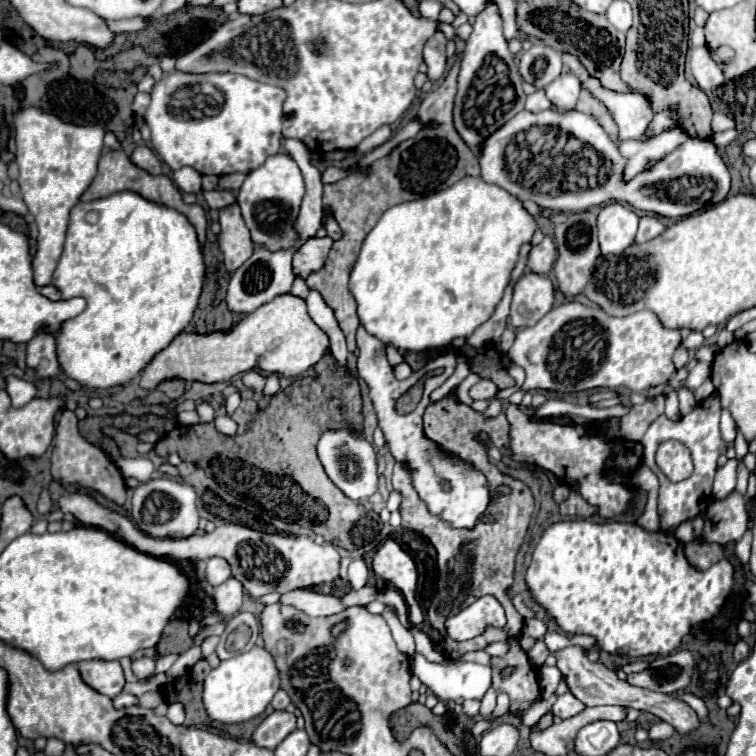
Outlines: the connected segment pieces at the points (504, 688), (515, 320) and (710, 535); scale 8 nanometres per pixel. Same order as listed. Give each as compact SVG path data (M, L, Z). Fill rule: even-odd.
M507 636L507 654L505 656L493 656L491 666L493 666L493 690L505 692L511 700L509 714L521 716L527 712L541 696L539 690L539 676L535 666L529 662L527 652L521 648L519 640L515 636ZM505 668L513 668L509 676L503 674Z
M525 272L515 284L509 320L515 328L525 328L537 324L555 302L555 286L547 276Z
M733 492L727 500L713 500L704 514L703 539L707 543L725 545L737 542L745 534L747 514L745 498Z

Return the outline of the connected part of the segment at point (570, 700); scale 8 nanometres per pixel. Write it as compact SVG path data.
M567 692L567 694L559 696L559 700L553 704L551 712L557 718L571 718L571 716L579 714L583 708L585 708L585 704L581 700L577 700L575 696L571 696L571 692Z

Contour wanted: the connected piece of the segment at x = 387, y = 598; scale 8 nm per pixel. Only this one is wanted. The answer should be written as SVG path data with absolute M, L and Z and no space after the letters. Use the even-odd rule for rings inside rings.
M387 589L385 591L379 592L378 599L385 603L390 603L395 606L398 611L398 617L400 622L405 628L409 628L407 626L407 607L406 602L403 596L394 589Z

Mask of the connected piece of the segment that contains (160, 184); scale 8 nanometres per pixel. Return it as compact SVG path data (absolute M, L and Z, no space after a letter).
M117 150L117 152L107 152L101 156L99 160L99 174L95 176L95 180L91 182L91 186L87 188L87 192L81 196L81 200L97 200L97 198L105 198L105 196L111 196L115 192L123 192L123 190L131 190L131 192L137 192L139 196L143 196L145 200L149 202L157 202L157 204L163 204L163 206L169 206L177 212L181 212L183 216L187 216L187 220L195 226L197 230L197 240L199 244L203 246L205 244L205 228L207 228L207 220L205 220L205 212L199 204L185 204L181 200L181 194L177 190L177 186L167 178L167 176L149 176L147 172L143 172L141 168L137 168L123 150Z

